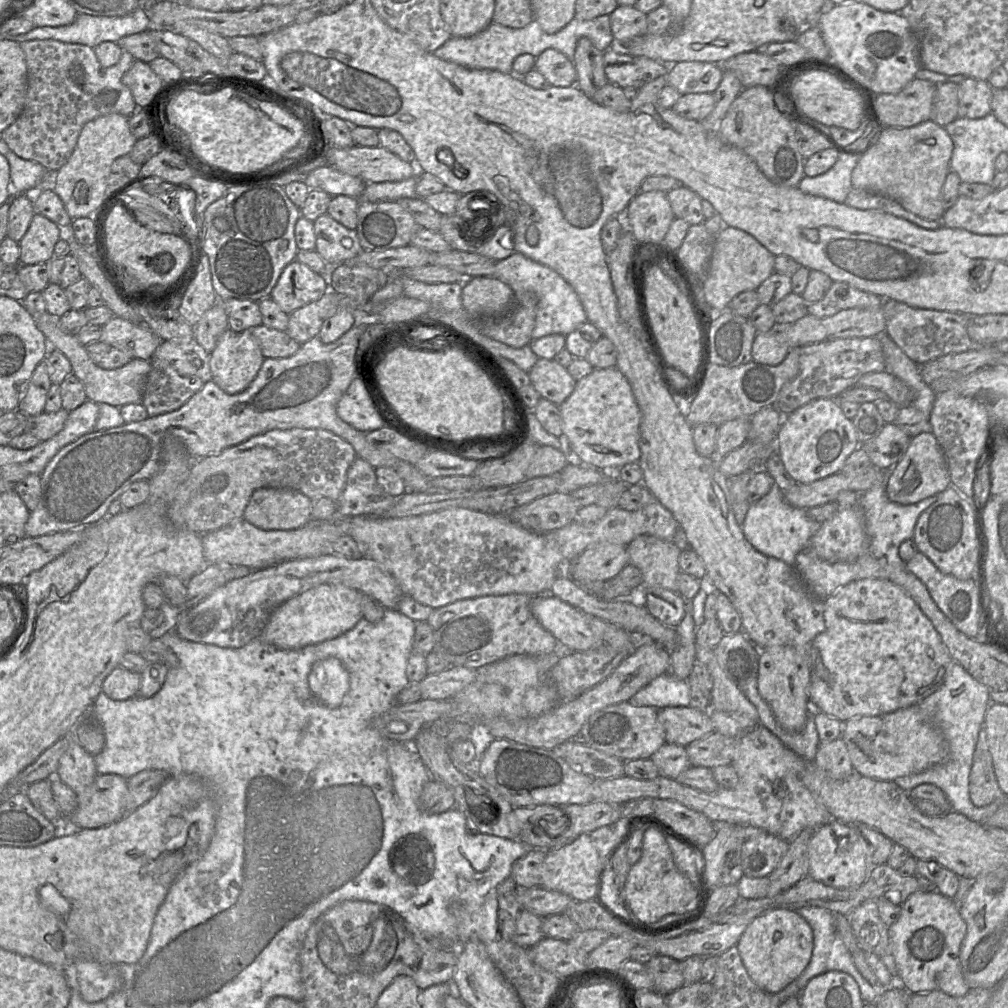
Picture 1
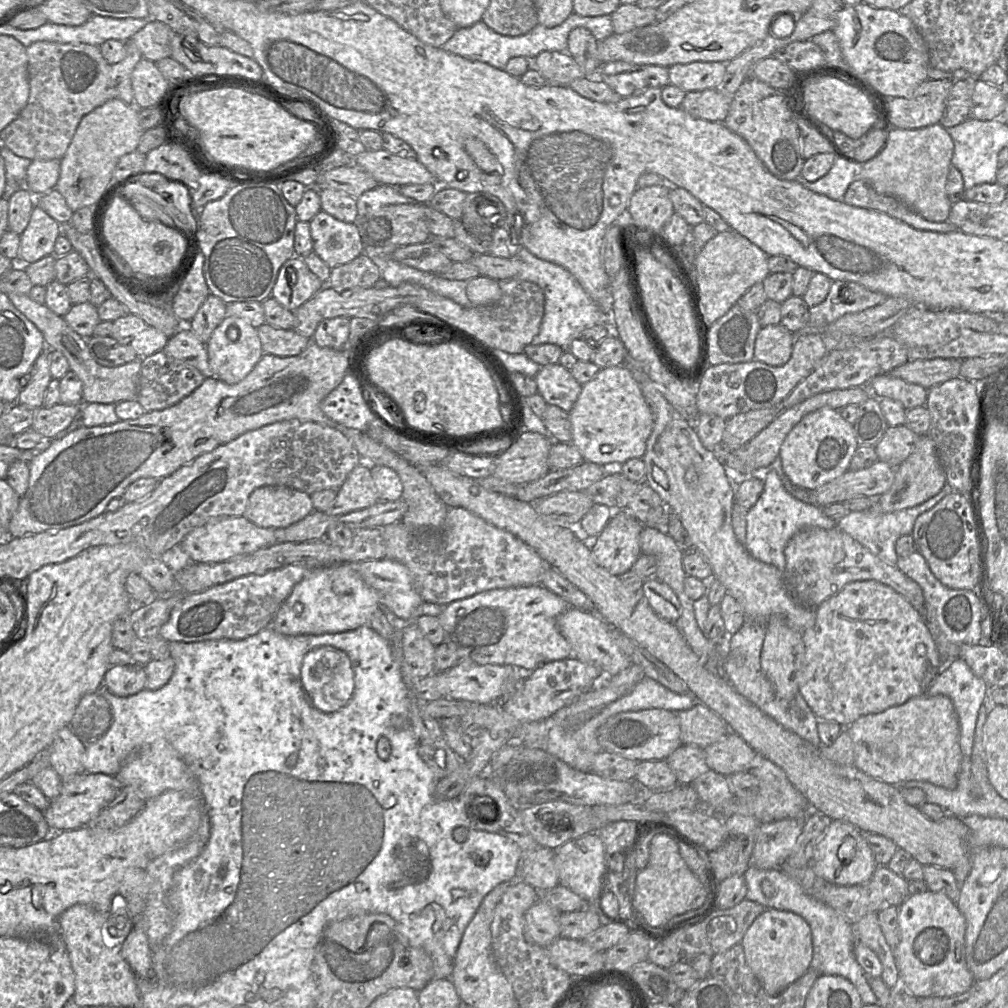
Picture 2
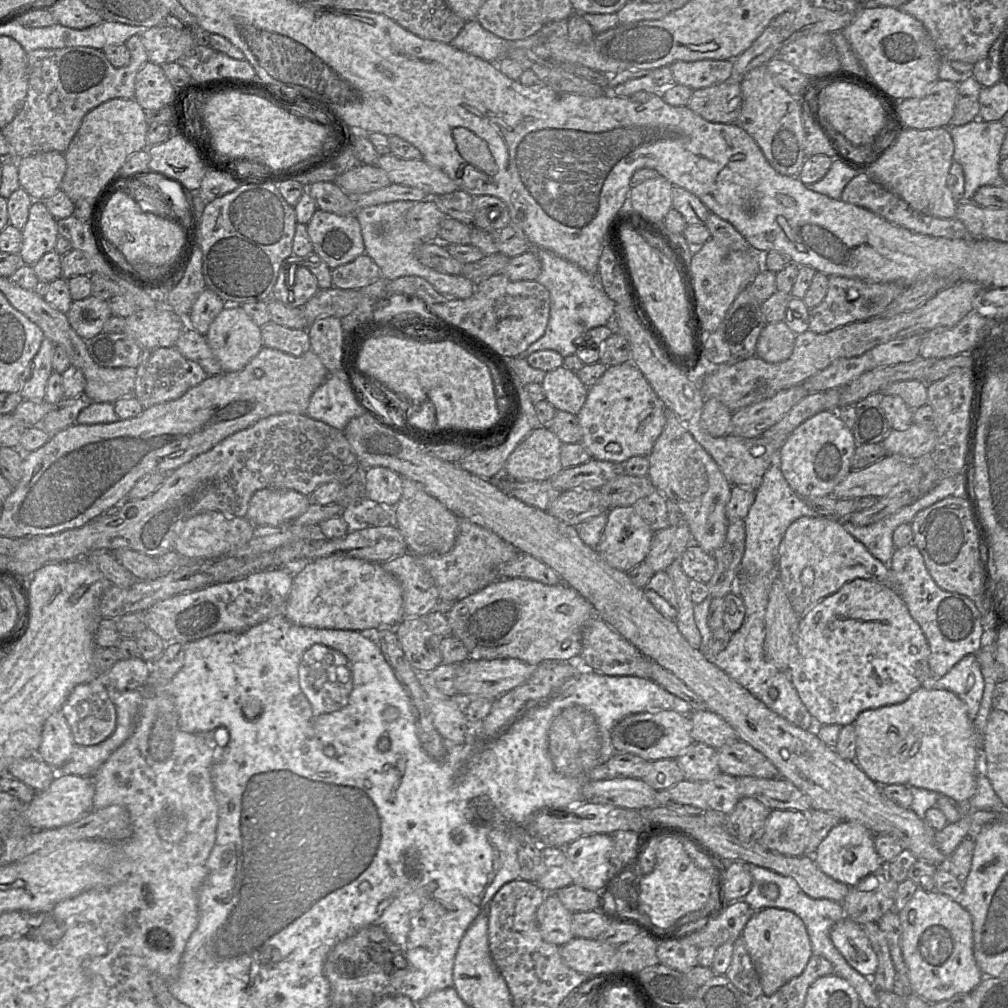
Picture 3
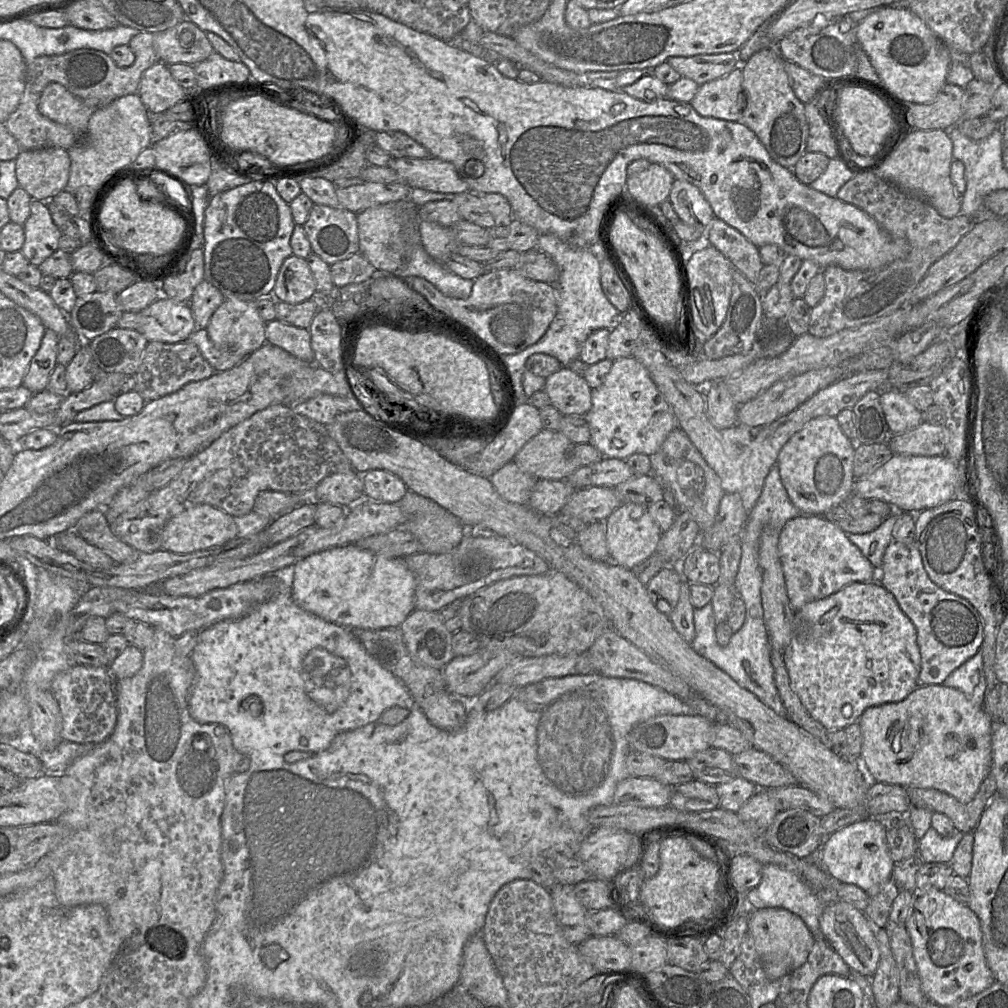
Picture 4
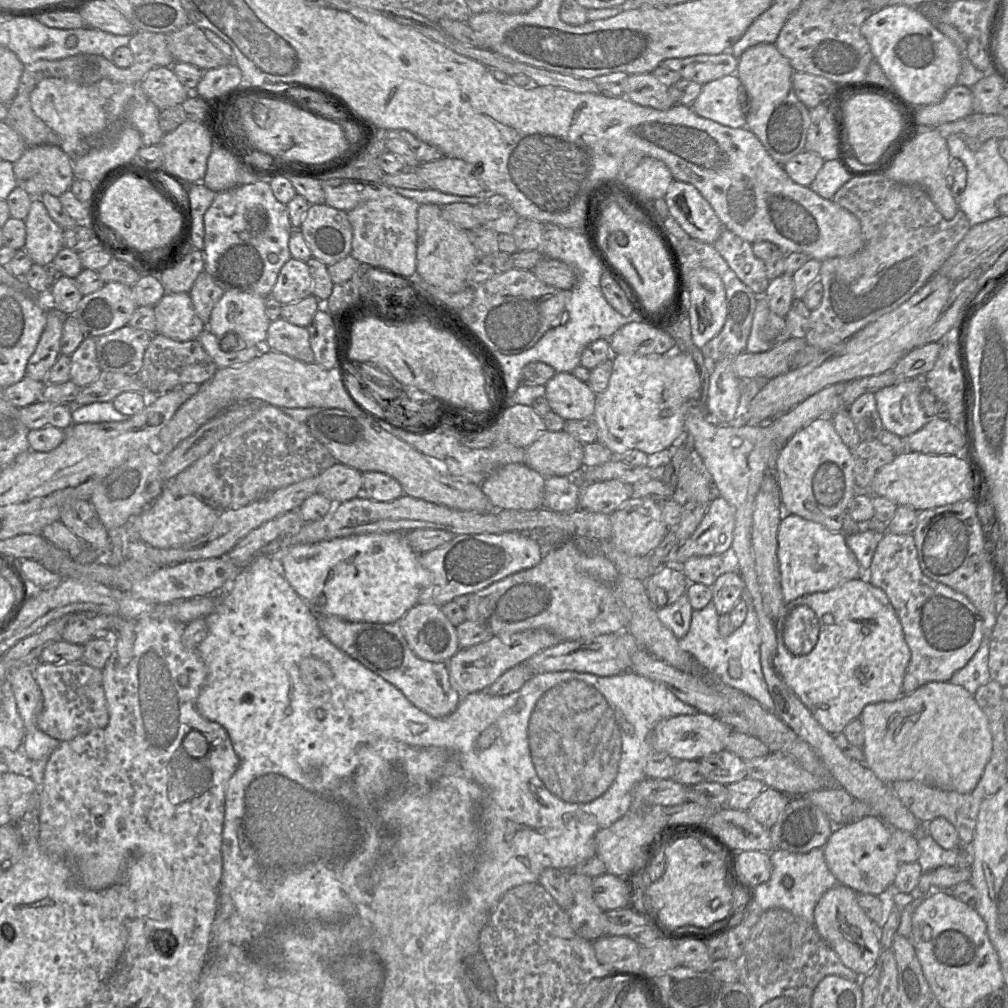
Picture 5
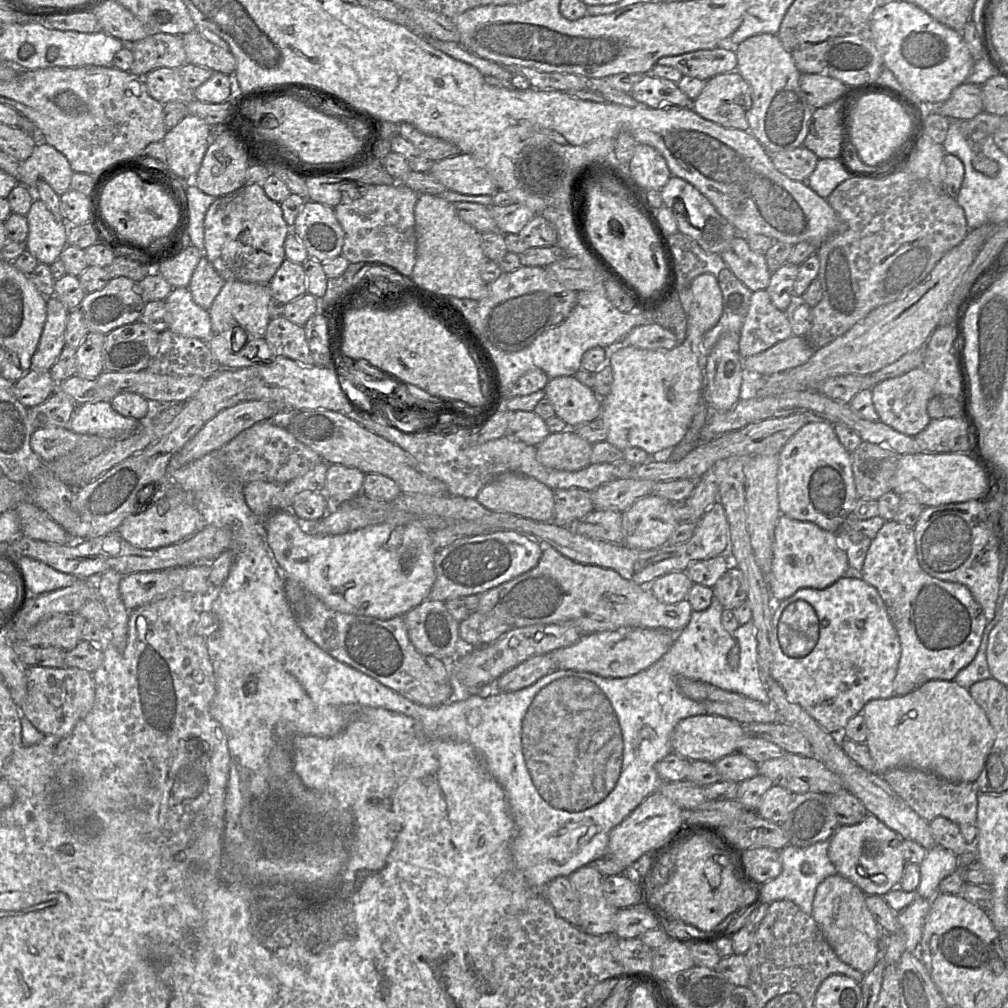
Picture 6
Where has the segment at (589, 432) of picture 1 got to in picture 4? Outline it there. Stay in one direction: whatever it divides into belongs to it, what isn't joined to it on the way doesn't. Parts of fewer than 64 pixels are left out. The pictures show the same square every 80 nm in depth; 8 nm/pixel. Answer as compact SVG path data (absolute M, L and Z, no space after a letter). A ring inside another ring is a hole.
M633 357L613 361L603 383L591 390L591 404L591 409L584 416L591 434L589 444L594 446L603 458L625 460L635 453L651 456L659 450L667 435L679 427L671 407L659 392L647 369Z

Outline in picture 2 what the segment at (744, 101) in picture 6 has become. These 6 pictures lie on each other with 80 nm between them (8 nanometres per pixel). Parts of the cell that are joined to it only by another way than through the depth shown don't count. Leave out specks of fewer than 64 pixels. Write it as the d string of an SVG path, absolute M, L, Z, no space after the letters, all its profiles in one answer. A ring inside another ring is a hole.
M717 89L687 92L681 104L681 108L695 118L711 122L723 123L729 113L733 96L726 96Z

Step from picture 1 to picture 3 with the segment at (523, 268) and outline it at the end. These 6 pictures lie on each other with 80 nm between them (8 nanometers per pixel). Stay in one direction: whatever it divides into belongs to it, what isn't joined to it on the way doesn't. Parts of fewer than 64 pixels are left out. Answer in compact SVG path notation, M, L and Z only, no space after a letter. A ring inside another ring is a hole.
M534 247L534 252L541 261L541 272L536 281L549 291L550 315L543 336L517 357L526 359L533 352L540 350L554 350L563 358L574 355L577 341L588 330L612 322L616 304L605 293L597 275L589 274L577 265L541 247Z

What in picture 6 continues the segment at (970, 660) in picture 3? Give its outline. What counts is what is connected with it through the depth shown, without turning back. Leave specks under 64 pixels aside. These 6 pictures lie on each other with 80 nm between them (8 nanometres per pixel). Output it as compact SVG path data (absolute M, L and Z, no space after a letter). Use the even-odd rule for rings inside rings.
M996 605L995 617L993 620L988 622L983 632L982 640L974 659L965 668L961 669L955 676L954 681L961 687L969 689L970 686L974 683L991 677L987 663L986 651L989 634L1001 618L1001 607L1001 605Z

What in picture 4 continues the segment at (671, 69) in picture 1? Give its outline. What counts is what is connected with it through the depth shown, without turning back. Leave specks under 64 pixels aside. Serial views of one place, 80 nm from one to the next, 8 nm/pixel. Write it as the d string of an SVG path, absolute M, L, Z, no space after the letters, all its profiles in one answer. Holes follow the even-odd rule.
M737 53L700 54L691 57L673 56L668 63L681 77L695 81L699 86L728 75L740 65Z

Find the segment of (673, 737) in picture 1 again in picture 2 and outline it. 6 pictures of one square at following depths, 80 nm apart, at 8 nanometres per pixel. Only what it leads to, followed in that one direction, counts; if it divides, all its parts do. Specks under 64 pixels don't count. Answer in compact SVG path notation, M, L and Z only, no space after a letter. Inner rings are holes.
M702 703L677 712L683 744L705 748L728 735L731 731L727 723Z

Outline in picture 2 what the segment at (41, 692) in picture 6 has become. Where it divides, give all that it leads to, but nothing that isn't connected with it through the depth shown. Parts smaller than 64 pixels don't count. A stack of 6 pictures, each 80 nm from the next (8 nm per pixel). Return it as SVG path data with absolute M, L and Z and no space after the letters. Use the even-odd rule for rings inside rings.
M98 691L84 695L76 707L70 727L86 744L100 738L110 727L109 702Z

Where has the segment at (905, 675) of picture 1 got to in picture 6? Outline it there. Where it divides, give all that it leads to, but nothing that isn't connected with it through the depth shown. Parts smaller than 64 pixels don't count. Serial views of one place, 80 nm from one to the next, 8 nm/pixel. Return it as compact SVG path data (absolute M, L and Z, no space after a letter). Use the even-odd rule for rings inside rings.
M850 573L838 579L836 582L824 589L802 588L791 597L776 602L770 629L770 647L772 662L770 673L772 678L778 682L786 693L790 702L801 706L820 726L833 735L842 735L847 722L860 713L864 705L870 700L886 699L895 695L894 679L901 655L899 636L891 622L888 610L875 587L866 583L859 574Z

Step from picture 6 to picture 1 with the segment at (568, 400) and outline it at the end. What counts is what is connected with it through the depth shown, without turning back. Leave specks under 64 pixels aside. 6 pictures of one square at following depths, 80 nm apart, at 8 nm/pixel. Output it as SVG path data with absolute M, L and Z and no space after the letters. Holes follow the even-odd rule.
M538 358L528 372L531 385L541 398L561 405L574 391L576 382L565 367L556 361Z

